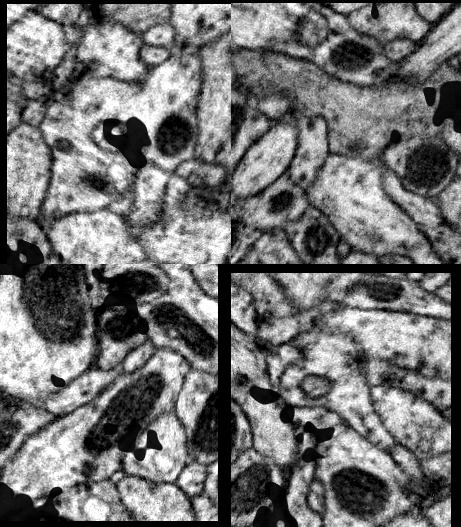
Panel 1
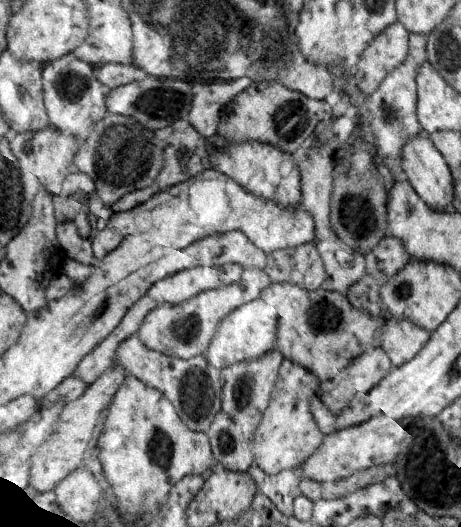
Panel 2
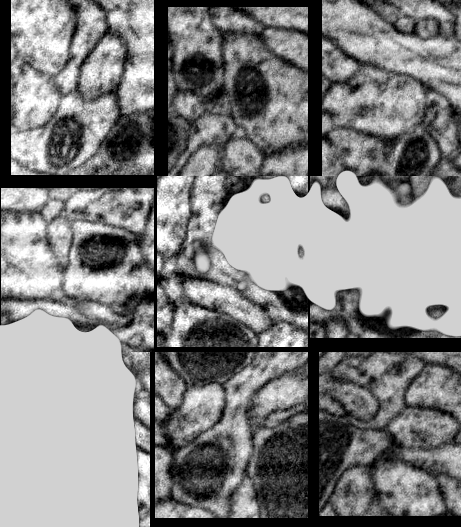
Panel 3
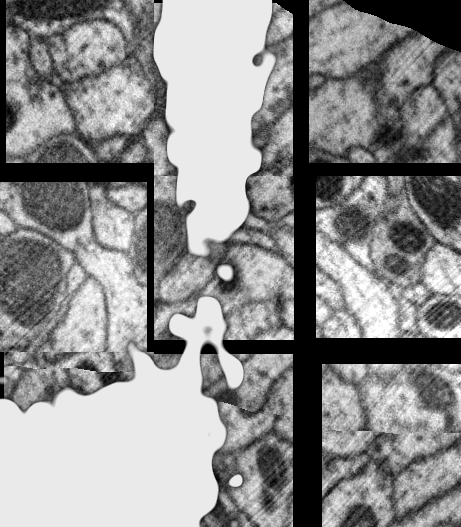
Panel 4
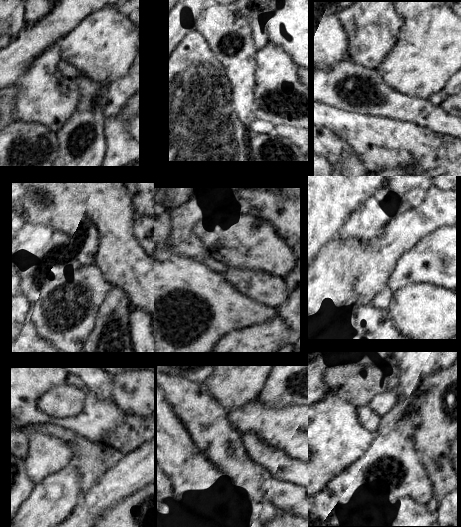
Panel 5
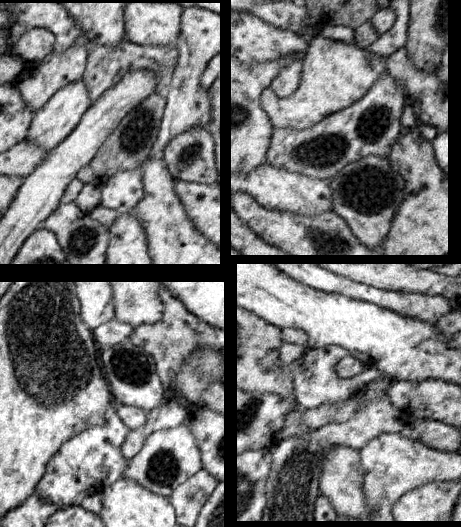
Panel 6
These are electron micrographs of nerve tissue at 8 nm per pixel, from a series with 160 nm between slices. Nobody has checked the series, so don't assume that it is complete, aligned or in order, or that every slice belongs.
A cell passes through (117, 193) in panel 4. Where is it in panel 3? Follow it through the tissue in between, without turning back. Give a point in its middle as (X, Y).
(164, 382)

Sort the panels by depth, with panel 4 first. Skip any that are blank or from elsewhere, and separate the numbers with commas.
4, 3, 2, 6, 5, 1

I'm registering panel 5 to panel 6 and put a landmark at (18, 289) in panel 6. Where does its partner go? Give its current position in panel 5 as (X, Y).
(175, 72)

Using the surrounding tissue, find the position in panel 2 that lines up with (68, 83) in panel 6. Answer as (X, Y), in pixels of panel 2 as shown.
(441, 171)

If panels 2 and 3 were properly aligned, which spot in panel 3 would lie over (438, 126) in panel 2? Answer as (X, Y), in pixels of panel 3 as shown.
(45, 100)

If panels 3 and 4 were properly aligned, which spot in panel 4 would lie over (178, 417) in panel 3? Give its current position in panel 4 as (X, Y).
(113, 195)

